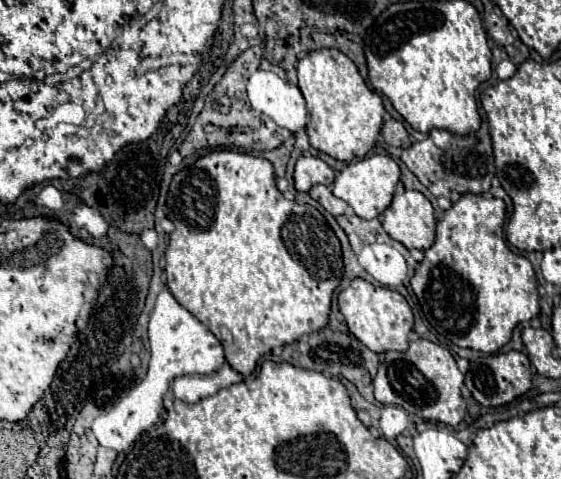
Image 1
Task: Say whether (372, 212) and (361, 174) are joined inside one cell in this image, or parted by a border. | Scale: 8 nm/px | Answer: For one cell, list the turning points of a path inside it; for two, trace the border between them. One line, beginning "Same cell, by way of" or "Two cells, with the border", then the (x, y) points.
Same cell, by way of (371, 212), (369, 182)

